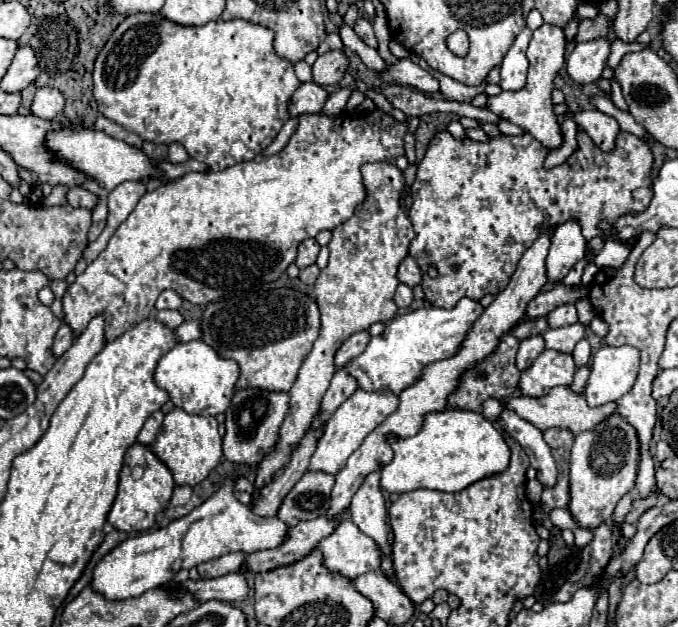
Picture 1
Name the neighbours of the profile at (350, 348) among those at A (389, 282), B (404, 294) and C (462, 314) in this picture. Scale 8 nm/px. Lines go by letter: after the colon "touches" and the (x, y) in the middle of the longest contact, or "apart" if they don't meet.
A: touches (341, 345)
B: apart
C: touches (361, 353)

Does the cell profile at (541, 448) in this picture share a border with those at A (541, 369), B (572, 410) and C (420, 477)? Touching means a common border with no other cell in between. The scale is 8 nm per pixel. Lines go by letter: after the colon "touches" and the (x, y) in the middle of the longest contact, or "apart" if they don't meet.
A: apart
B: touches (523, 418)
C: touches (499, 428)

